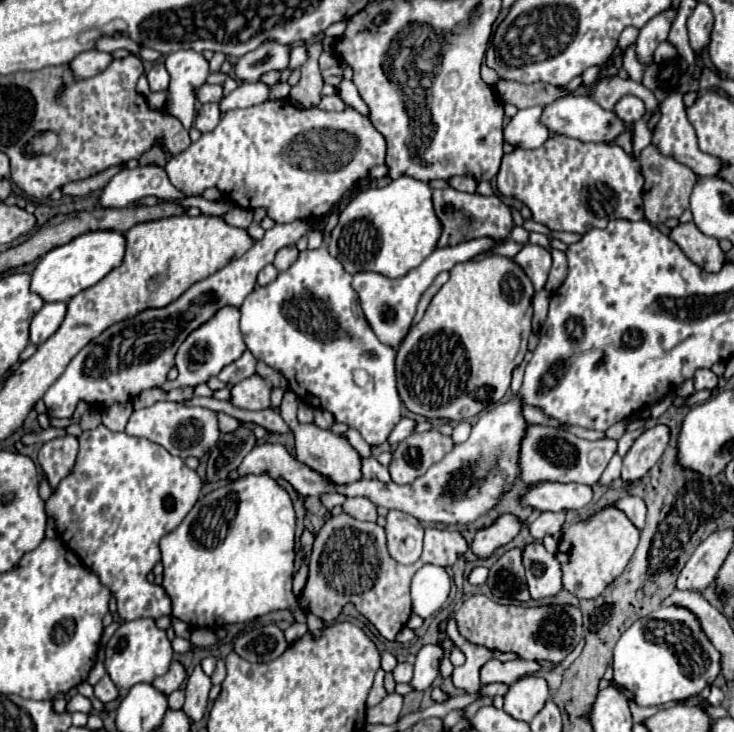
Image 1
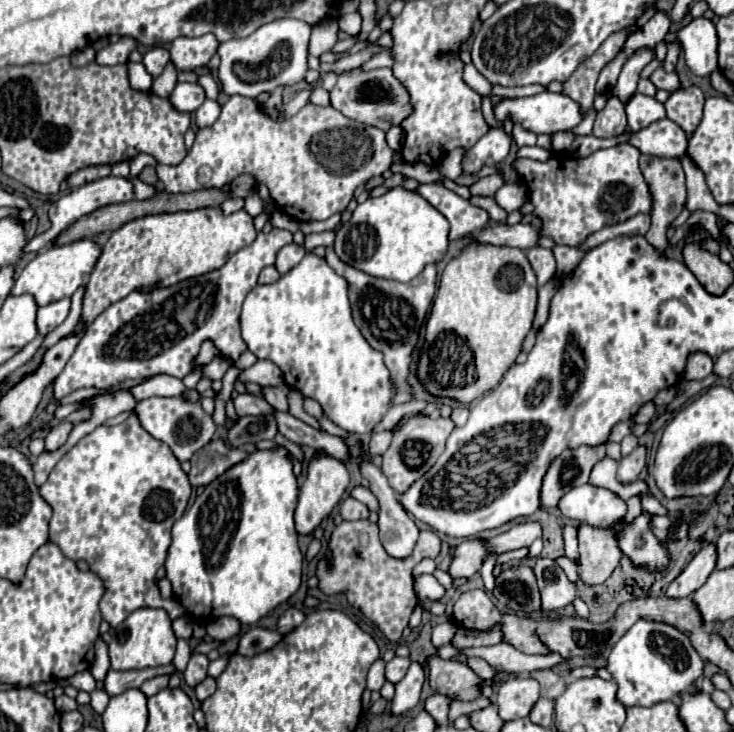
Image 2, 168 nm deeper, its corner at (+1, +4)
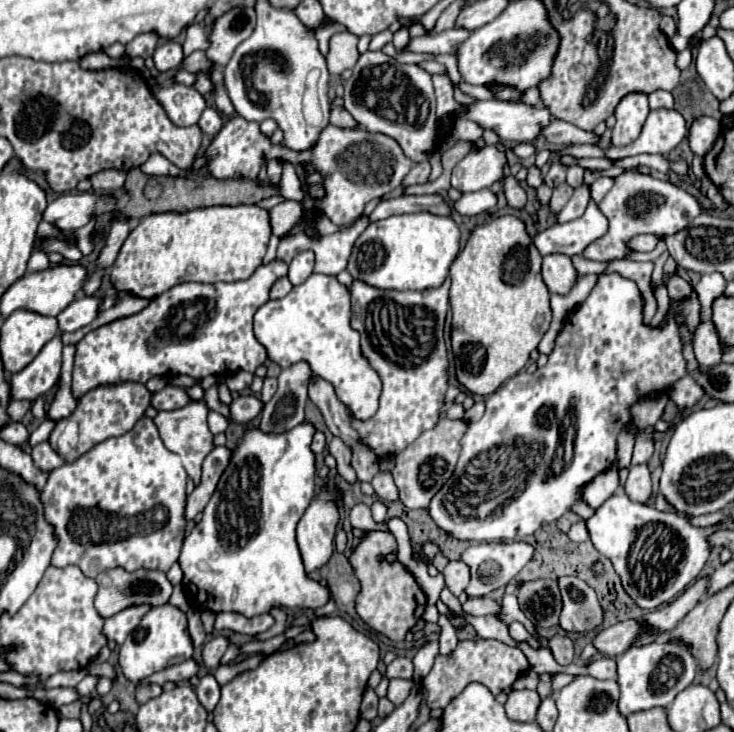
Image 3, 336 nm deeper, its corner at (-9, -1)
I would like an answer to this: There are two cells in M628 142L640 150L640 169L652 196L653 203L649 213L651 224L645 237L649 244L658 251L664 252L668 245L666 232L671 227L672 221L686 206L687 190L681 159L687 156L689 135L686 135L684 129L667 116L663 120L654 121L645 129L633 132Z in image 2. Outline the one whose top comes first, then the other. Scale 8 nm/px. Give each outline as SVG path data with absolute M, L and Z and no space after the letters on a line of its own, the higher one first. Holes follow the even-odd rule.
M667 116L633 132L628 142L637 147L641 154L681 160L687 156L689 135Z
M641 154L639 165L644 180L648 184L653 202L651 212L649 213L651 217L650 229L648 229L645 237L649 244L656 247L658 251L664 252L668 245L666 232L671 227L672 221L680 215L680 212L686 206L687 190L685 186L685 173L681 165L681 160L678 159Z

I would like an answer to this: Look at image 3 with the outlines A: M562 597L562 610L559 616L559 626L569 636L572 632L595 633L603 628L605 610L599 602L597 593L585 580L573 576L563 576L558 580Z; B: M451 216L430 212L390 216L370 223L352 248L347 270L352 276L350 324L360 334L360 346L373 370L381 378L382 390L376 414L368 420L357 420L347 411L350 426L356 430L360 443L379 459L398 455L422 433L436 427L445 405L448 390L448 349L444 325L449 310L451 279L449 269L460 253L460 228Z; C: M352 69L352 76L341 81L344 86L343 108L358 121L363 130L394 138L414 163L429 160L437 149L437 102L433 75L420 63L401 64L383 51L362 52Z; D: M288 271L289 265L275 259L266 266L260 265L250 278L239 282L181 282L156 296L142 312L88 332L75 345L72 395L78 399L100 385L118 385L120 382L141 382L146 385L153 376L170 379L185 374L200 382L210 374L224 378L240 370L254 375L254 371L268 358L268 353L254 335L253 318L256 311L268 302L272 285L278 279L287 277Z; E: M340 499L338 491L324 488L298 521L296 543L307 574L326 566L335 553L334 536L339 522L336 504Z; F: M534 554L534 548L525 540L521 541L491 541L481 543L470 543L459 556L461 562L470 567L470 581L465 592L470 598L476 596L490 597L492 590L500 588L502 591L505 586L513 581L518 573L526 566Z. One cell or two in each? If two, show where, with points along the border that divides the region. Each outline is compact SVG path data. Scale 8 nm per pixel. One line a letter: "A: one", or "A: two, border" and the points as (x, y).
A: one
B: two, border (448, 278), (438, 287), (430, 287), (423, 290), (382, 289), (358, 279), (353, 280)
C: one
D: one
E: one
F: one

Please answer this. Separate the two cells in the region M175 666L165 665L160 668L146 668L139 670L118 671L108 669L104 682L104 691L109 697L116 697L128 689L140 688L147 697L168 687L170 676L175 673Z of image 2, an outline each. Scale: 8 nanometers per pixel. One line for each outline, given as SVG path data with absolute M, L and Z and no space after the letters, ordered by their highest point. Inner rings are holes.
M165 665L160 668L146 668L139 670L118 671L117 669L108 669L104 682L104 691L109 697L116 697L128 689L140 688L145 680L151 677L163 674L175 673L175 666Z
M163 674L145 680L140 687L141 692L144 692L146 698L156 695L156 693L162 691L162 689L166 689L166 687L168 687L170 676L171 674Z

